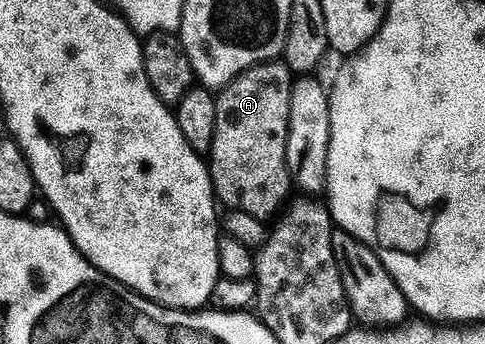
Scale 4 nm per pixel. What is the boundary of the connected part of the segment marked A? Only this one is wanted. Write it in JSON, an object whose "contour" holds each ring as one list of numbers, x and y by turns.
{"contour":[[282,60,267,62,261,66,250,68,245,74,240,74,228,86,219,91,216,103,218,104,218,128,214,128,214,144,210,155,210,169,212,172,212,187,216,193,217,203,221,207,228,206,229,211,250,212,250,216,272,220,285,209,286,203,293,197,294,187,292,177,286,164,286,142,290,140,290,96,292,95,292,84,294,75,291,68]]}

